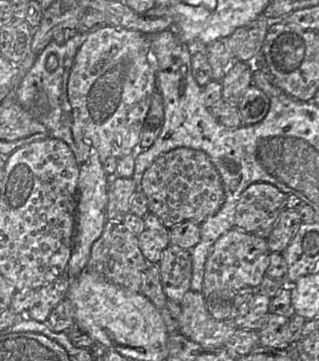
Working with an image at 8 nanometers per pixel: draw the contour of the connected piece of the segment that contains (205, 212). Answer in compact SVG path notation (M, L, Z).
M187 147L175 148L157 158L138 178L138 189L148 200L149 212L155 214L168 229L187 220L201 224L224 203L224 189L216 167L205 152Z

